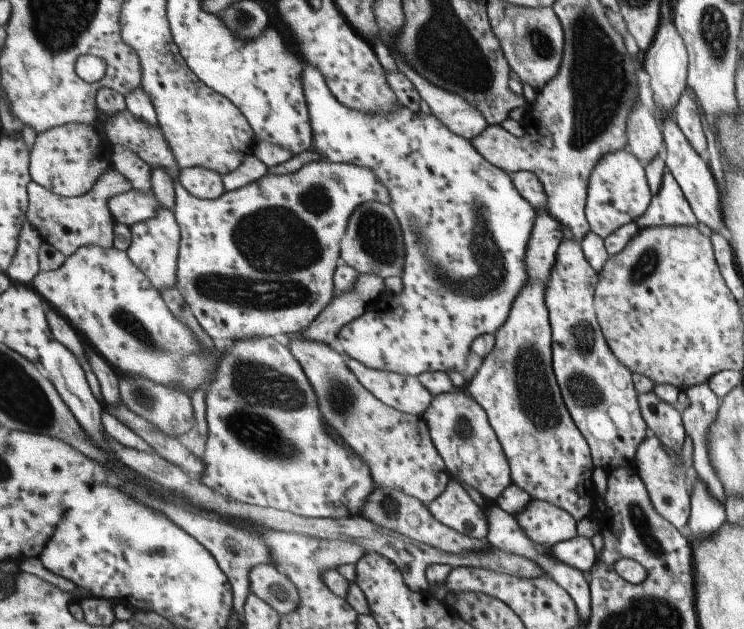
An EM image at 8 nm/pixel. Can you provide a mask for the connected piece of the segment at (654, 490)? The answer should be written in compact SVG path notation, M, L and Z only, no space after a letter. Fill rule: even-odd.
M653 434L649 435L640 444L636 451L635 458L632 460L633 469L640 475L641 482L647 491L649 500L658 513L665 520L672 524L677 532L681 532L683 536L687 536L689 540L691 532L687 530L689 516L689 493L685 486L685 474L691 474L691 480L695 478L693 474L693 450L691 448L691 440L685 437L681 444L681 452L677 456L675 450L669 450L661 440Z

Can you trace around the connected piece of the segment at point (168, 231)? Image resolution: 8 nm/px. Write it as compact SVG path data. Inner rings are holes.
M163 205L155 218L131 226L133 238L127 252L129 258L145 273L159 292L168 291L177 287L180 279L180 240L182 238L180 224L177 222L176 213Z

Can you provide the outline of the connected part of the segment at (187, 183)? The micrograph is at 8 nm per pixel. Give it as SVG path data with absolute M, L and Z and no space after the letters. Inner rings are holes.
M182 168L180 184L201 200L217 200L227 192L224 177L208 168Z

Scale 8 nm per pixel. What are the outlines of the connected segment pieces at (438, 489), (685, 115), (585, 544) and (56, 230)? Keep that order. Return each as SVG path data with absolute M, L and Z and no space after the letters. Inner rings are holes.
M303 331L289 335L288 340L289 350L308 373L325 422L367 461L377 486L401 489L426 505L439 499L453 478L433 442L432 429L425 418L405 414L379 400L349 368L349 356L342 350L309 340L309 336L303 336Z
M681 93L672 110L675 124L687 138L689 146L701 154L705 150L705 136L703 134L700 117L695 102L686 94Z
M576 536L571 540L552 546L553 556L559 562L571 564L573 568L579 568L585 573L589 573L596 564L597 550L590 538Z
M114 168L105 172L105 176L101 176L101 180L87 196L64 197L33 180L28 186L30 198L28 222L39 230L45 241L55 246L66 257L75 255L80 248L89 245L113 248L117 222L109 208L108 200L113 196L130 192L132 189L132 182L128 177Z

